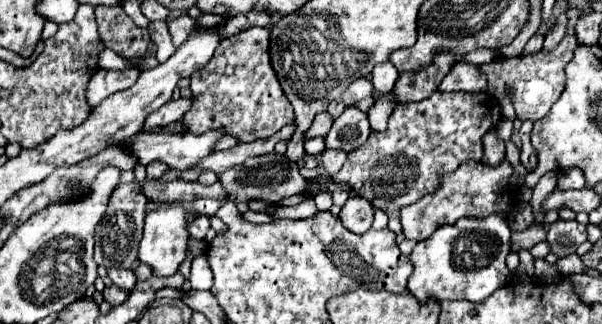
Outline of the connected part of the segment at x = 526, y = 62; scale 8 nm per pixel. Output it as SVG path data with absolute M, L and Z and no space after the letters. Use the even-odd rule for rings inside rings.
M565 35L561 43L553 51L539 51L535 55L521 55L515 59L495 59L489 65L481 65L483 73L489 81L489 93L497 99L505 97L505 87L511 87L511 101L515 105L515 113L519 121L537 121L547 115L553 103L561 97L565 87L565 65L573 59L573 51L577 47L575 35Z

